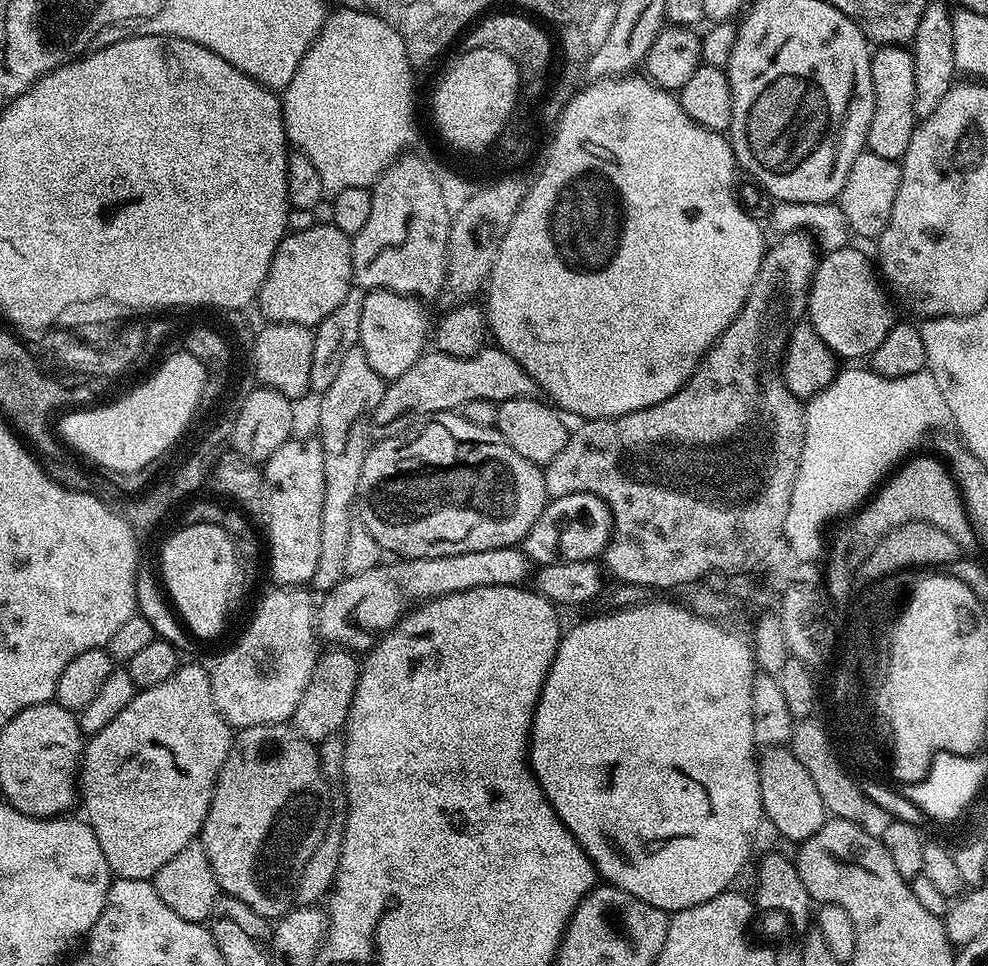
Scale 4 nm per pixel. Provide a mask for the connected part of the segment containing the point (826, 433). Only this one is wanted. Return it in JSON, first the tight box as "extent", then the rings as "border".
{"extent":[782,366,950,564],"border":[[[848,366],[845,368],[848,368],[845,372],[844,369],[837,371],[836,378],[832,381],[832,385],[829,388],[823,388],[818,395],[813,396],[806,404],[804,414],[804,445],[800,455],[800,465],[794,478],[794,490],[790,494],[790,510],[786,510],[786,526],[784,527],[782,537],[783,543],[785,545],[788,543],[788,552],[793,556],[793,561],[801,564],[815,564],[825,555],[826,536],[824,540],[824,527],[831,520],[836,520],[839,516],[844,516],[843,518],[851,517],[875,493],[876,489],[884,483],[889,473],[901,462],[907,461],[919,449],[916,447],[923,442],[924,435],[927,432],[932,432],[935,428],[942,427],[944,423],[947,425],[950,420],[946,398],[942,398],[942,390],[938,390],[938,382],[934,382],[934,378],[926,370],[915,372],[902,378],[886,378],[872,371],[871,367],[868,366]]]}

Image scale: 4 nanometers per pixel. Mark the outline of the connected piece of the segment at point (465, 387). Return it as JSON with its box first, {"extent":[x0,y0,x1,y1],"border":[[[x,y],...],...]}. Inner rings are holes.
{"extent":[370,346,538,436],"border":[[[486,346],[477,356],[454,358],[445,352],[425,351],[424,355],[402,374],[402,378],[391,381],[382,394],[370,424],[376,427],[376,436],[401,436],[411,424],[416,424],[435,412],[451,412],[463,409],[465,402],[490,400],[499,402],[510,398],[536,396],[538,392],[534,378],[510,358],[498,346]]]}

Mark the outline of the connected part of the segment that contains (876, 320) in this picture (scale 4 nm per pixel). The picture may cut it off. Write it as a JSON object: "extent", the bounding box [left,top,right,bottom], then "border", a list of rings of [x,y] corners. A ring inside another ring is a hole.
{"extent":[806,246,894,362],"border":[[[845,246],[827,253],[817,263],[812,289],[808,292],[806,313],[807,323],[812,325],[818,338],[822,338],[822,342],[826,342],[828,349],[841,361],[848,360],[844,362],[860,362],[863,356],[864,359],[871,357],[894,323],[889,293],[873,261],[871,264],[852,247]]]}

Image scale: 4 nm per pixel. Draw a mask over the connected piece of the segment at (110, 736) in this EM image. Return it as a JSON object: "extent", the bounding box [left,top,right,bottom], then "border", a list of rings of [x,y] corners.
{"extent":[78,662,233,881],"border":[[[188,662],[181,663],[166,682],[139,689],[110,726],[102,726],[91,736],[78,765],[78,796],[113,877],[151,881],[174,854],[193,844],[206,822],[216,779],[233,739],[233,729],[214,706],[209,669]]]}

